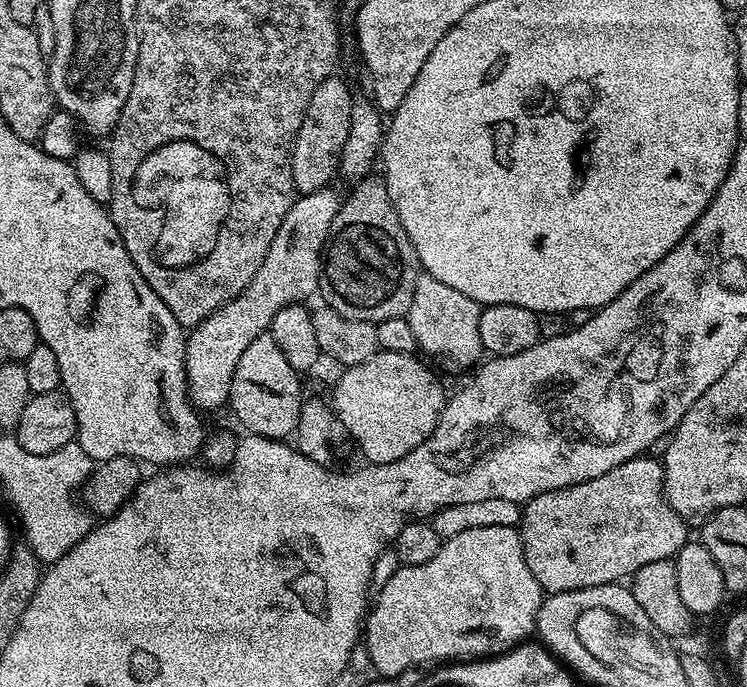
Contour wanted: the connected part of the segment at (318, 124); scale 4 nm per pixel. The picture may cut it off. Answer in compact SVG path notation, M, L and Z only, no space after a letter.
M333 74L314 91L310 104L305 109L304 121L296 132L296 140L292 143L292 177L297 193L317 192L329 187L332 179L337 179L340 170L340 155L342 146L346 146L346 134L350 134L350 106L352 105L353 89L348 89L344 80Z

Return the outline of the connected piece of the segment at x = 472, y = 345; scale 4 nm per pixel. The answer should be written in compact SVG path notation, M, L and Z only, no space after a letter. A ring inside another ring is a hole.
M427 274L420 275L414 286L414 302L410 302L406 317L419 351L445 360L452 368L475 369L485 355L478 334L481 307L474 298L466 298L466 294L446 286L446 282L438 282L438 278Z

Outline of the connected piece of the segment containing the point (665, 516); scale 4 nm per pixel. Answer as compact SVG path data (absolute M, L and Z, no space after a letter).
M651 455L635 456L632 460L622 462L622 466L614 466L614 470L606 470L602 478L590 478L590 482L578 482L574 486L566 486L558 490L550 490L546 494L538 494L538 498L529 500L523 505L518 531L522 538L524 557L526 564L530 566L530 574L538 578L538 586L543 588L545 593L569 592L570 590L582 590L590 586L602 586L603 584L615 584L625 578L631 578L642 566L659 560L672 560L679 554L679 550L690 540L685 517L672 509L669 497L664 494L664 465L659 459L651 460Z

